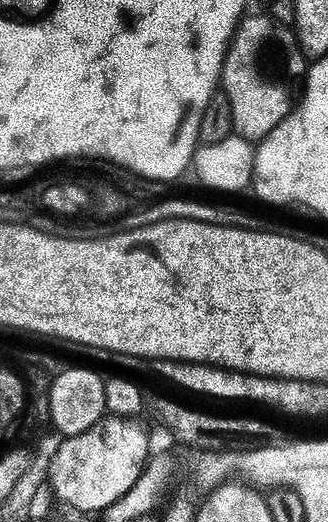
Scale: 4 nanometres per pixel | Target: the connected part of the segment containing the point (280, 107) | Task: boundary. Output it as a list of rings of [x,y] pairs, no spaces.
[[[249,17],[243,18],[226,52],[226,64],[222,66],[221,86],[230,98],[234,135],[245,139],[251,145],[257,145],[272,134],[290,115],[286,112],[286,99],[270,87],[258,83],[258,75],[250,71],[254,67],[254,47],[258,47],[258,35],[262,35],[262,23],[254,23]]]

